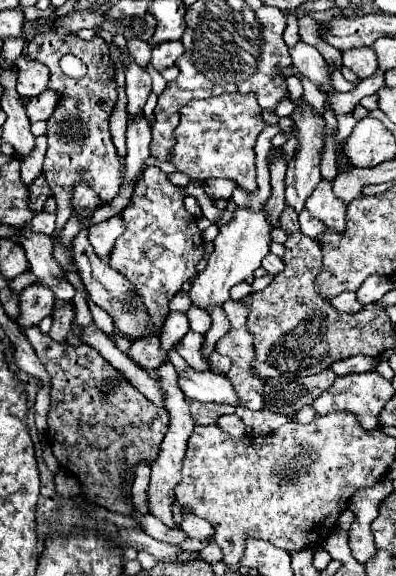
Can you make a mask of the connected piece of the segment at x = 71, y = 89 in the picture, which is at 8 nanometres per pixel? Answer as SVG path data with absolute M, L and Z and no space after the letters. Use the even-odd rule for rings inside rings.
M36 34L28 42L28 58L38 60L48 66L50 82L48 90L60 94L60 102L54 114L46 120L48 130L48 152L44 158L44 178L56 196L58 202L58 218L56 218L56 232L66 224L70 214L70 192L72 184L84 180L88 182L100 200L108 204L120 192L120 160L116 146L112 144L110 134L110 116L116 108L116 80L114 80L114 62L110 58L110 46L100 36L94 36L90 42L80 38L60 38L60 34ZM64 54L76 54L86 66L88 74L80 80L68 78L58 68L58 60Z

